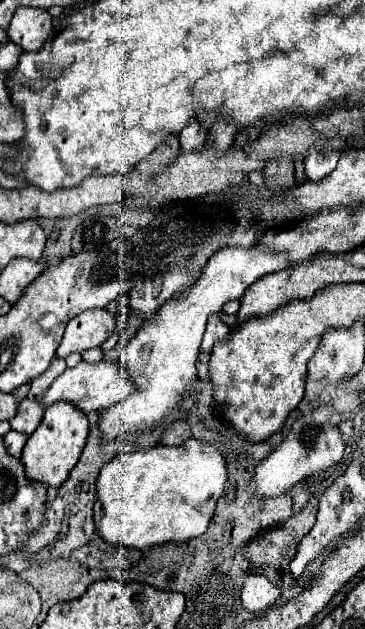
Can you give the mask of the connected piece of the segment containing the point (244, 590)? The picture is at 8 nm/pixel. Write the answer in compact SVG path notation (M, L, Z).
M249 575L241 587L241 603L247 611L257 613L277 603L281 597L281 589L271 583L265 575Z

